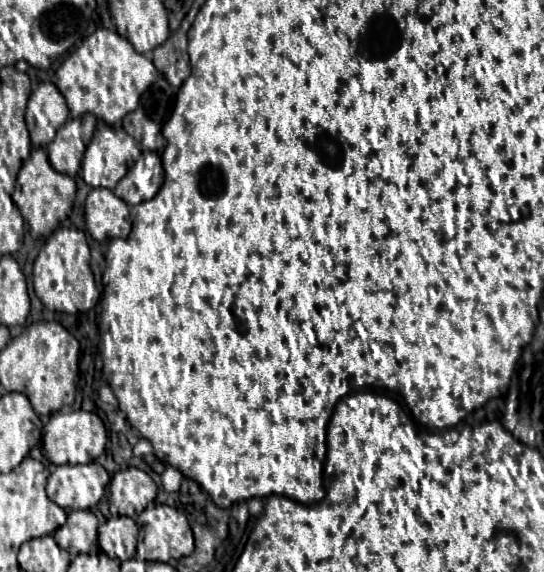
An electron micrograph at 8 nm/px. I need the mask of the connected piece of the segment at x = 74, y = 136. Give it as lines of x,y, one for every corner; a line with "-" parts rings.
67,119
67,123
59,127
53,143
47,145
49,163
57,173
75,177
79,173
83,153
85,143
81,137
81,119

